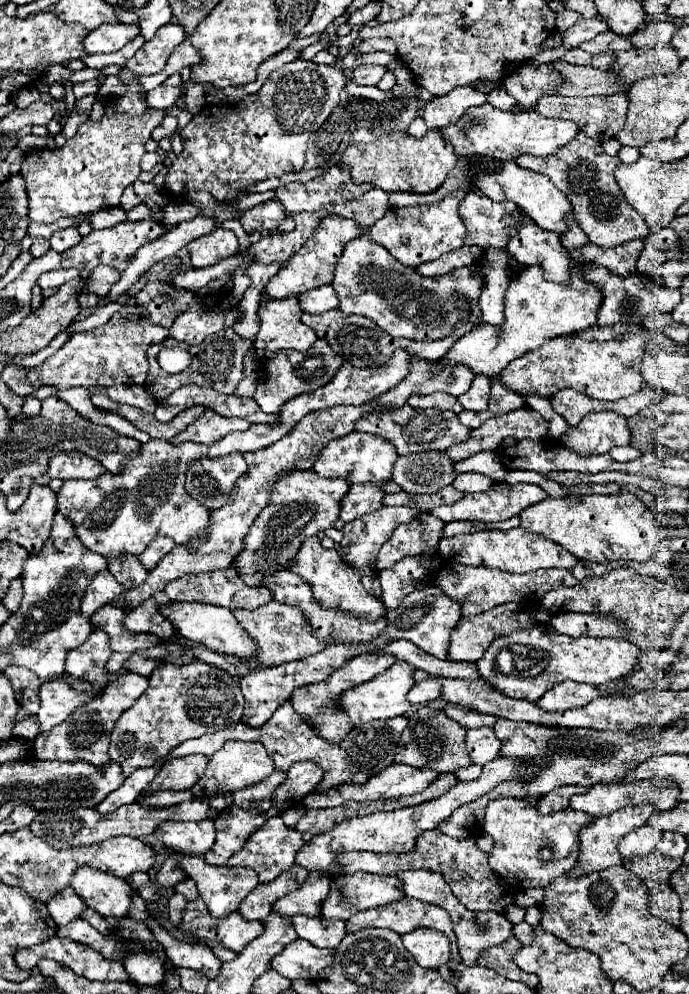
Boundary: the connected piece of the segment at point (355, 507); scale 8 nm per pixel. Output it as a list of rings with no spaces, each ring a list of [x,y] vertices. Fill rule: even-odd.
[[[363,483],[363,485],[349,485],[349,495],[341,499],[341,511],[339,519],[353,521],[365,513],[373,513],[381,509],[381,499],[383,499],[381,483]]]

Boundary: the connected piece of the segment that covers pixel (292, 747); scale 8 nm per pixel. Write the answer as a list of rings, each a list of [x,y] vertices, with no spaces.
[[[289,701],[283,703],[273,717],[269,719],[269,723],[265,723],[265,727],[249,727],[247,723],[233,723],[231,727],[219,731],[219,733],[211,733],[211,735],[203,735],[199,739],[187,741],[183,745],[179,745],[179,749],[175,749],[169,757],[181,757],[181,755],[189,755],[189,753],[203,753],[203,755],[213,755],[217,753],[225,741],[229,739],[245,739],[245,741],[261,741],[267,749],[267,753],[273,757],[275,769],[288,772],[289,767],[295,761],[313,761],[323,769],[323,779],[317,785],[317,789],[313,793],[325,793],[333,787],[345,785],[345,783],[367,783],[369,777],[379,775],[387,765],[393,763],[393,755],[395,755],[395,747],[401,739],[401,733],[407,725],[407,717],[399,715],[393,717],[389,721],[373,721],[373,723],[365,723],[365,727],[355,727],[347,739],[339,745],[331,745],[327,741],[323,741],[321,737],[313,735],[313,731],[309,729],[309,725],[305,721],[297,721],[297,713],[293,711],[293,707],[289,707]]]

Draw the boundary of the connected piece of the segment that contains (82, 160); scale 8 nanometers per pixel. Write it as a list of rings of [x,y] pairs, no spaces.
[[[167,23],[165,27],[161,27],[155,37],[151,41],[147,41],[121,69],[119,77],[121,81],[129,87],[127,93],[119,95],[119,97],[111,97],[109,101],[105,101],[105,115],[101,117],[101,121],[93,123],[87,121],[79,127],[77,135],[71,137],[61,149],[37,149],[25,155],[23,165],[21,165],[21,175],[25,179],[25,187],[27,187],[27,197],[29,197],[29,219],[31,221],[43,221],[43,223],[51,223],[57,221],[61,217],[73,217],[79,213],[89,213],[89,211],[99,211],[105,207],[117,207],[119,199],[125,191],[127,185],[133,185],[135,179],[139,177],[141,169],[139,169],[139,161],[141,155],[145,153],[145,141],[151,137],[151,131],[163,121],[165,111],[163,109],[151,109],[145,103],[145,95],[147,91],[143,89],[143,85],[139,83],[141,75],[155,75],[159,73],[169,55],[173,53],[173,49],[185,39],[185,31],[181,25],[177,23]]]

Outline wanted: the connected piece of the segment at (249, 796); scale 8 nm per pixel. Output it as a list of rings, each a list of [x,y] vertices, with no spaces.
[[[273,771],[273,773],[271,773],[267,779],[263,779],[261,783],[251,785],[251,787],[247,787],[247,789],[241,789],[241,791],[233,793],[233,797],[235,797],[235,805],[237,805],[237,807],[243,807],[243,809],[257,807],[257,803],[259,803],[261,799],[269,797],[281,781],[285,781],[285,773],[281,773],[281,771]]]

